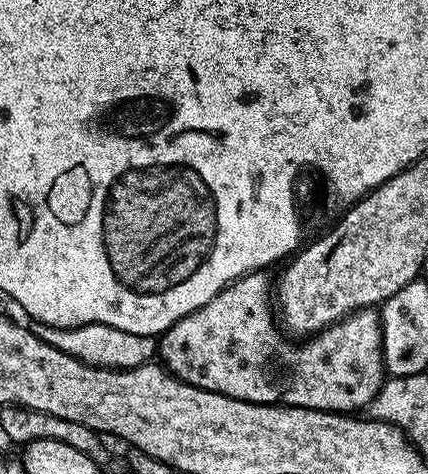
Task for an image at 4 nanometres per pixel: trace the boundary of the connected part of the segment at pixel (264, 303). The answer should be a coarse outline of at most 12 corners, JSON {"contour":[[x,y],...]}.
{"contour":[[251,272],[158,337],[162,367],[250,404],[354,413],[379,312],[292,342]]}

